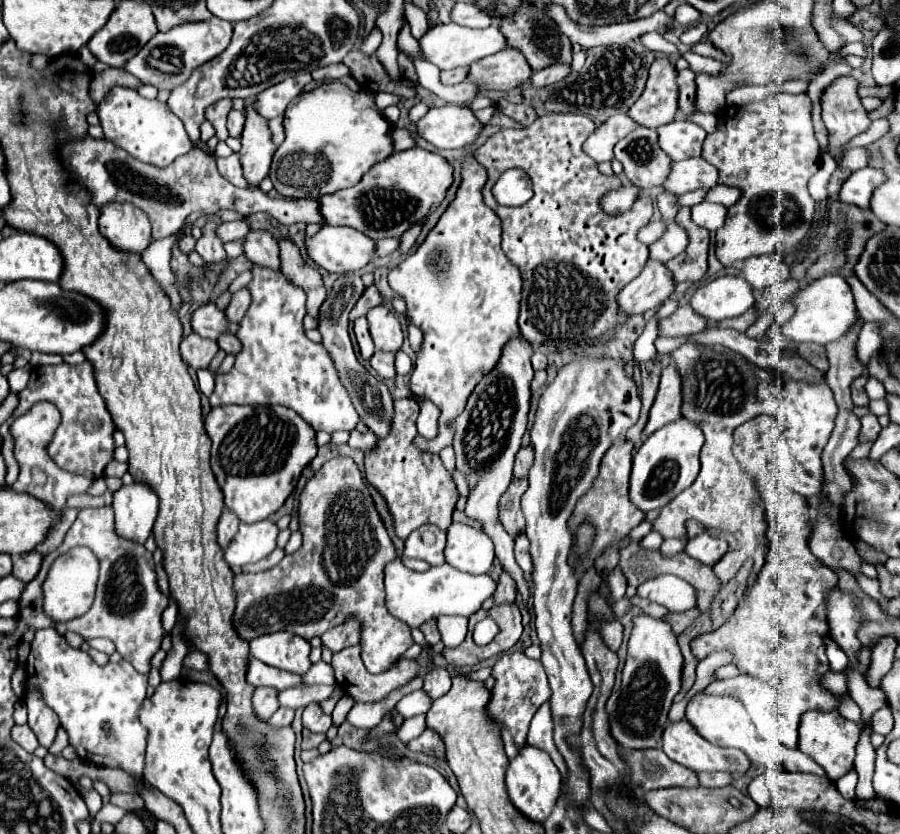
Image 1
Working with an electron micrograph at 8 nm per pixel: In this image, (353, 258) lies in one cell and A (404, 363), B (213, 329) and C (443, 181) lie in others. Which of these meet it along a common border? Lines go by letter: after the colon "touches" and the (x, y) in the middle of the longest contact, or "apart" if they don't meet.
A: apart
B: apart
C: touches (353, 228)

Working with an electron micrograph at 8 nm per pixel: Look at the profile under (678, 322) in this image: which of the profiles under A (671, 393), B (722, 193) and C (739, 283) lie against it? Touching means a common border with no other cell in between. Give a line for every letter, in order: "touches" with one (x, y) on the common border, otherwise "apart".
A: apart
B: apart
C: touches (696, 311)

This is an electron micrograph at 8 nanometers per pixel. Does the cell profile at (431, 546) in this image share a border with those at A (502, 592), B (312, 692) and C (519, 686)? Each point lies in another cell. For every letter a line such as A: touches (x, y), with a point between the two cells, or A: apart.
A: apart
B: apart
C: apart

